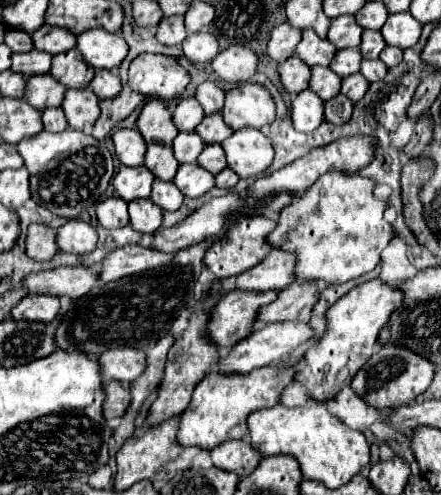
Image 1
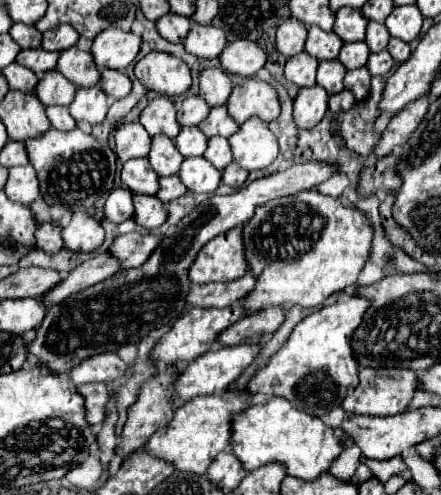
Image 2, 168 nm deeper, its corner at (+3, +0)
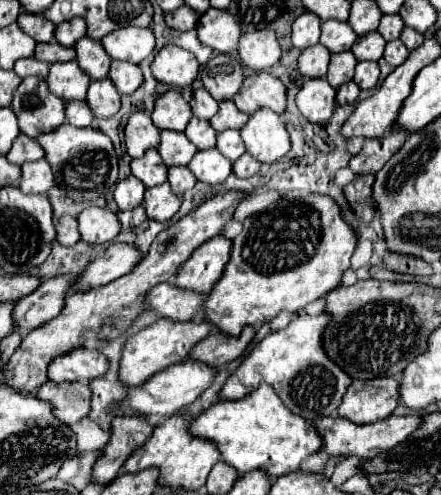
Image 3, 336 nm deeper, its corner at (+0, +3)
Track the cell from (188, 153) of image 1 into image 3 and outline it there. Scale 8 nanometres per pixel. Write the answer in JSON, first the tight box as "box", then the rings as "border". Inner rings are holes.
{"box":[185,117,215,149],"border":[[[193,117],[185,129],[187,139],[197,147],[197,149],[211,149],[215,147],[215,129],[209,125],[209,121],[201,121]]]}

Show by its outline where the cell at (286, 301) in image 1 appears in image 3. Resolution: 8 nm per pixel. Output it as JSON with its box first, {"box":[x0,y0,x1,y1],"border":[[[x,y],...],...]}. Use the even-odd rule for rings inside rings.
{"box":[189,327,255,367],"border":[[[245,327],[239,337],[229,337],[221,331],[213,331],[209,337],[199,341],[199,345],[193,349],[189,357],[201,359],[213,367],[221,367],[241,357],[253,339],[255,339],[255,327]]]}

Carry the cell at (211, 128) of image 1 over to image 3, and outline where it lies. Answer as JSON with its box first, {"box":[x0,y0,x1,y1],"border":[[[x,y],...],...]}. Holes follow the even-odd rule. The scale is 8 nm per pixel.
{"box":[209,101,249,131],"border":[[[221,101],[217,115],[213,115],[209,119],[209,123],[215,131],[225,131],[225,129],[241,129],[247,119],[249,119],[249,115],[241,113],[233,105],[233,101]]]}

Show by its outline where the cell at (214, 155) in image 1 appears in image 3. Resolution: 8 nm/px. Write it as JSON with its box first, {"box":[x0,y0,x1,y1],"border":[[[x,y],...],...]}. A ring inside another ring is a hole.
{"box":[217,129,245,161],"border":[[[227,129],[227,131],[217,133],[217,149],[231,161],[239,159],[245,153],[245,147],[243,147],[243,141],[239,137],[239,131]]]}

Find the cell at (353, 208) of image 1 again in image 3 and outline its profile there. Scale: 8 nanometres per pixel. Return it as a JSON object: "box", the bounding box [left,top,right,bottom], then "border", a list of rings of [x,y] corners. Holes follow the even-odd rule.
{"box":[203,193,357,335],"border":[[[303,193],[287,197],[261,213],[253,213],[243,221],[243,231],[233,239],[231,259],[225,277],[213,287],[207,297],[203,317],[211,321],[221,333],[237,335],[245,325],[259,327],[263,321],[273,319],[281,311],[301,311],[311,301],[327,295],[341,285],[343,273],[351,267],[351,255],[357,245],[355,229],[345,221],[341,207],[327,195]]]}

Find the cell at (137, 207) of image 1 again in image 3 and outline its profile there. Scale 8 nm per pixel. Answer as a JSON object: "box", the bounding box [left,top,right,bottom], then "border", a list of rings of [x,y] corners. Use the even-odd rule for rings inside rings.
{"box":[143,183,181,221],"border":[[[169,183],[145,191],[143,207],[153,221],[169,221],[181,207],[181,197],[169,189]]]}

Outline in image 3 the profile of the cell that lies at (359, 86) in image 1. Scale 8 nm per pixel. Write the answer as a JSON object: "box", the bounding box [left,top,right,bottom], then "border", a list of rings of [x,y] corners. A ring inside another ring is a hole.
{"box":[353,61,379,89],"border":[[[361,61],[355,67],[355,77],[353,81],[361,87],[361,89],[373,89],[379,81],[379,65],[373,61]]]}

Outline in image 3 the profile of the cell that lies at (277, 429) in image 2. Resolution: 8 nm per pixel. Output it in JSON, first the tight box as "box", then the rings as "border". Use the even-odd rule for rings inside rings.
{"box":[191,385,323,477],"border":[[[259,385],[239,401],[219,401],[191,423],[191,433],[217,443],[223,461],[233,465],[239,475],[265,467],[269,477],[297,471],[301,463],[323,447],[317,429],[303,417],[291,413],[269,385]]]}

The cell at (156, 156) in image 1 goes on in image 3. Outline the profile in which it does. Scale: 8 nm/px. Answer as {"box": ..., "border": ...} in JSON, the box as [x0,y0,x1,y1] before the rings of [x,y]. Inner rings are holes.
{"box":[157,129,197,167],"border":[[[169,129],[161,131],[161,143],[157,149],[167,167],[183,167],[197,153],[197,149],[189,145],[189,139],[185,137],[185,133],[173,133]]]}

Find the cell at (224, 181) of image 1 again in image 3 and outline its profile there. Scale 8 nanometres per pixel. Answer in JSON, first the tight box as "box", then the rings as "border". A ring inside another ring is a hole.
{"box":[233,153,261,177],"border":[[[245,153],[241,159],[237,159],[233,163],[233,175],[237,177],[253,177],[259,171],[261,163],[253,161],[253,157],[249,157],[249,153]]]}

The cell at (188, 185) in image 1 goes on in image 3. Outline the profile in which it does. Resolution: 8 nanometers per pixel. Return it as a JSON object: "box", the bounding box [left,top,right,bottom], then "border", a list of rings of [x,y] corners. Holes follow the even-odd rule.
{"box":[187,147,233,185],"border":[[[213,147],[213,149],[197,151],[187,167],[197,177],[197,181],[207,185],[219,185],[231,173],[231,165],[233,163]]]}

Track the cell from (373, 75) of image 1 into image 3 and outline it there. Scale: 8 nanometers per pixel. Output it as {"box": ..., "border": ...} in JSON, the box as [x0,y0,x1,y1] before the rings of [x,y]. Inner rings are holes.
{"box":[383,39,409,67],"border":[[[397,39],[397,41],[389,41],[389,43],[385,45],[383,59],[385,59],[391,67],[397,67],[397,65],[401,65],[401,63],[407,59],[407,55],[409,55],[409,51],[407,51],[405,45]]]}

